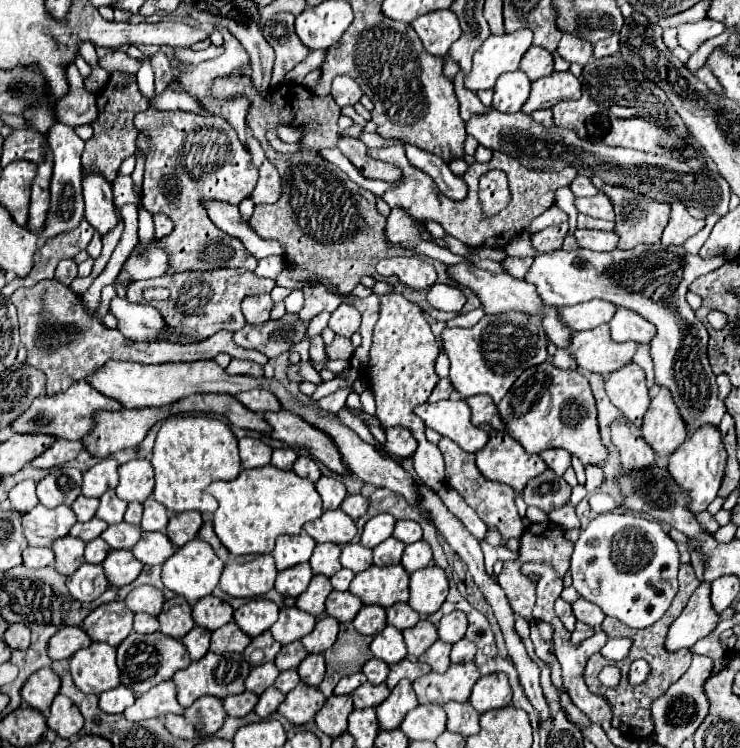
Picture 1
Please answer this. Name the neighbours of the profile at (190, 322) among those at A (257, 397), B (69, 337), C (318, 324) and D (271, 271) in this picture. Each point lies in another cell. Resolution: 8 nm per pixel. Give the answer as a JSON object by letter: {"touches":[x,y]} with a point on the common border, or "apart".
{"A":"apart","B":{"touches":[204,339]},"C":"apart","D":{"touches":[263,276]}}

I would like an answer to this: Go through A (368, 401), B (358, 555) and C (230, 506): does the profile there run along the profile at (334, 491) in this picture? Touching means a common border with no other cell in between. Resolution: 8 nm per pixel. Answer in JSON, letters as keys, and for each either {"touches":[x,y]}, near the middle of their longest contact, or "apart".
{"A":"apart","B":"apart","C":{"touches":[320,497]}}

